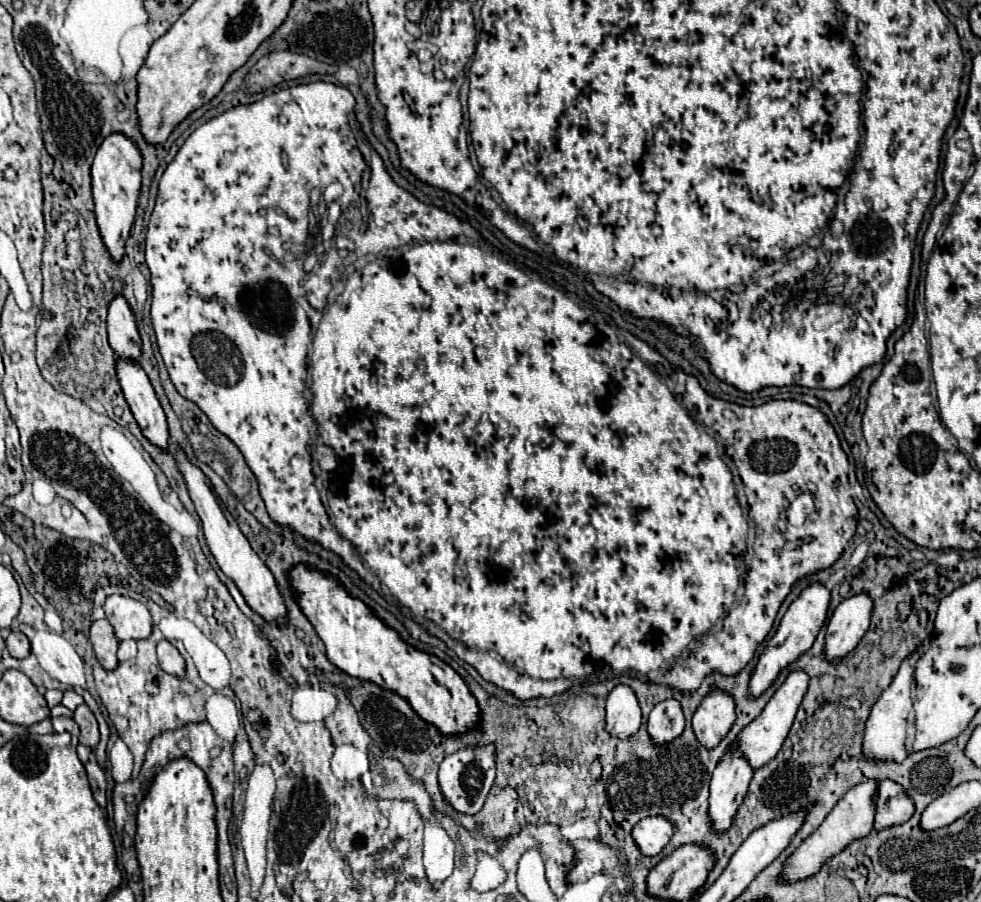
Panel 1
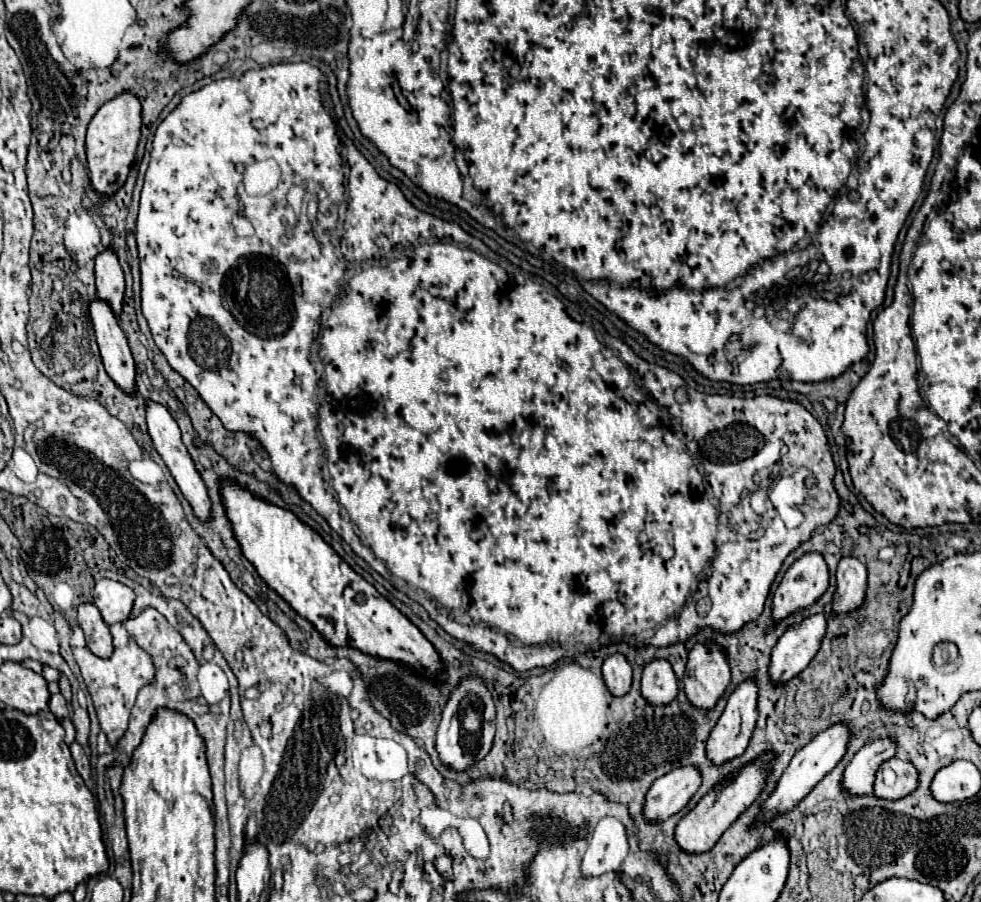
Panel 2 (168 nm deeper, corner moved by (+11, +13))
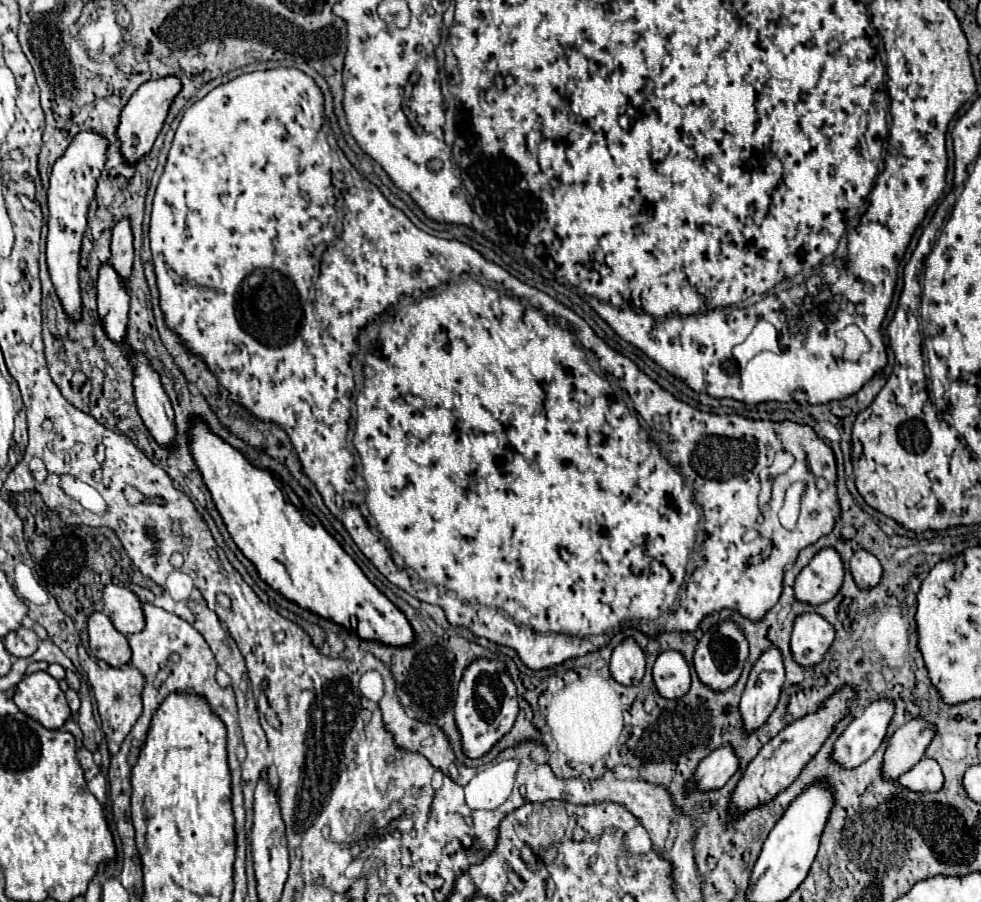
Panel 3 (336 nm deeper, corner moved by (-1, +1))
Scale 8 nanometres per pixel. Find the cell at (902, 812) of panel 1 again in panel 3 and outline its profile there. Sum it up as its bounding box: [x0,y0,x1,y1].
[899,758,943,792]

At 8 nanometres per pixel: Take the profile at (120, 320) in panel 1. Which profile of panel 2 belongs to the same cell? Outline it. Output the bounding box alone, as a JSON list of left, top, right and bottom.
[95,248,125,314]

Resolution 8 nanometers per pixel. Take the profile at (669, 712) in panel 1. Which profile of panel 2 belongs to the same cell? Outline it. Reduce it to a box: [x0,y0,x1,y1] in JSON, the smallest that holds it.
[641,658,677,706]

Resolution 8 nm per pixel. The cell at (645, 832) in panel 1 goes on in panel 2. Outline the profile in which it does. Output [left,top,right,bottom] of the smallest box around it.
[645,764,703,822]

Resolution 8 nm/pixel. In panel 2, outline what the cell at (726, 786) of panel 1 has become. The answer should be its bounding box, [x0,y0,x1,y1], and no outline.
[707,678,757,764]

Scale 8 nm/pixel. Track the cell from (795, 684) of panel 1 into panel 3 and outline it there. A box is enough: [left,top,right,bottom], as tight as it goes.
[791,614,835,670]

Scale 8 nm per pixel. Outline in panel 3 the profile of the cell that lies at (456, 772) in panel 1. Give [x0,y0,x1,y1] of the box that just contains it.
[455,660,519,758]

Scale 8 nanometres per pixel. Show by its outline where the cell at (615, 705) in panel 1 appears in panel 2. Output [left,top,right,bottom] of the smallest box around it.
[603,654,631,696]

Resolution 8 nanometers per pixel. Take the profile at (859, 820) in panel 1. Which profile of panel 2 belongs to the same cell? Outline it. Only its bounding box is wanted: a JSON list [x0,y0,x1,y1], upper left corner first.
[843,738,897,796]

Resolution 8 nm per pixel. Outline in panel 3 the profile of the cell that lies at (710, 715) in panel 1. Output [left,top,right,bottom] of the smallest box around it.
[693,622,749,692]

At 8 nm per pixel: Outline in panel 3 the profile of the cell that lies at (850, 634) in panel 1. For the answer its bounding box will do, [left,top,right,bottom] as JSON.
[849,550,881,590]

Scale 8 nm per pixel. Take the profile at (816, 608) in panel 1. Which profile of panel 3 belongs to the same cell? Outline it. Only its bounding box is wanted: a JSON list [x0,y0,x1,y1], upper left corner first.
[795,548,843,604]

